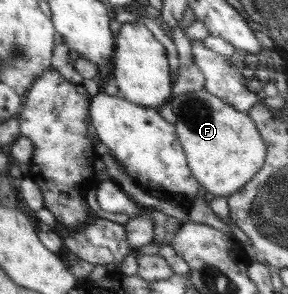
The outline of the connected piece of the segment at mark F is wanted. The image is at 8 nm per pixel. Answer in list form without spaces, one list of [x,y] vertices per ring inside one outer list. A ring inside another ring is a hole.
[[[204,87],[198,91],[189,91],[174,96],[174,101],[170,102],[170,107],[177,117],[175,125],[177,126],[178,138],[181,140],[181,146],[184,147],[189,168],[199,186],[202,186],[206,192],[214,194],[214,196],[232,196],[249,184],[250,179],[262,168],[267,149],[261,133],[250,115],[238,113],[238,109],[234,109],[233,105],[208,93]]]

